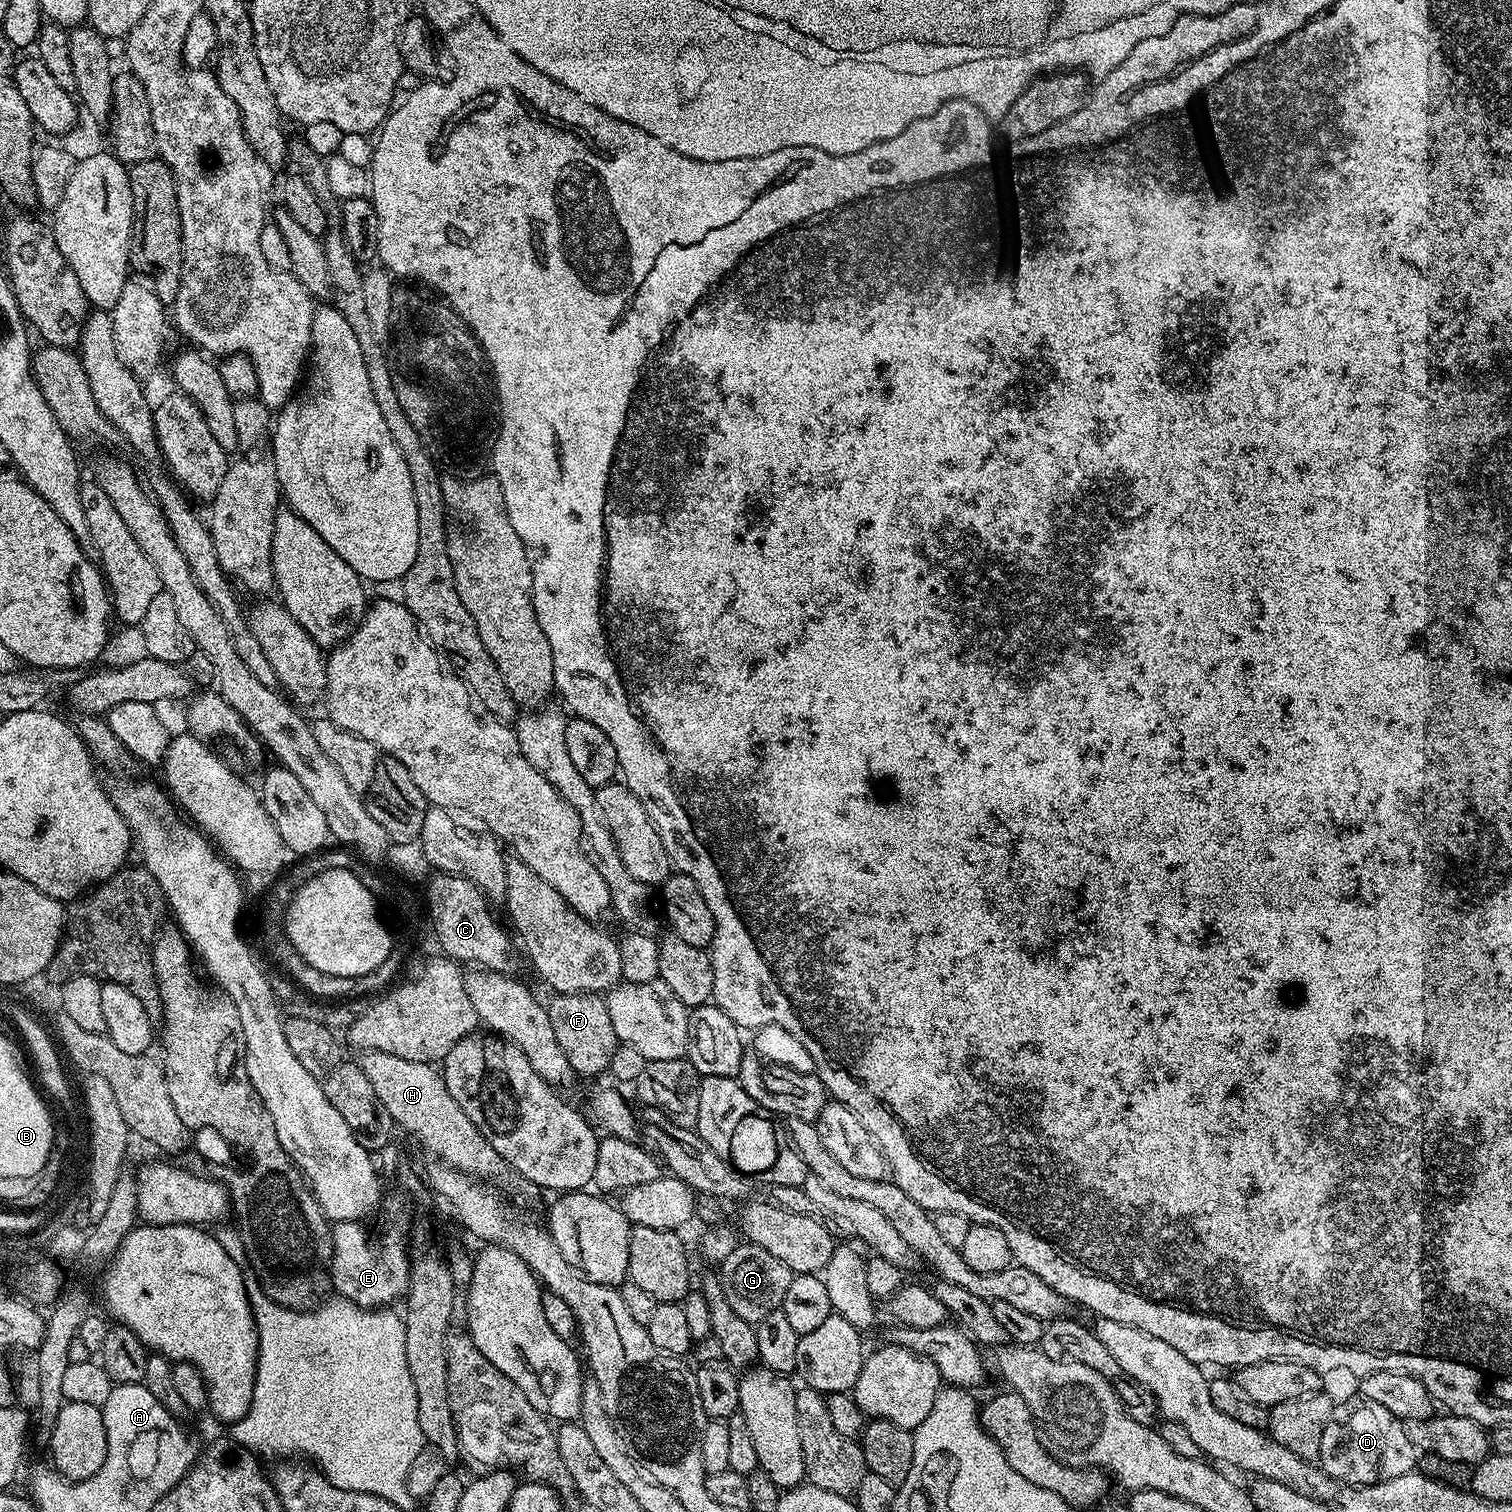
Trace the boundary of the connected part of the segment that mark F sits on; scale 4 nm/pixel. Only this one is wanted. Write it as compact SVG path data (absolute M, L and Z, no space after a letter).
M562 992L551 998L553 1000L546 1004L550 1023L554 1026L558 1046L562 1046L562 1054L566 1054L566 1062L570 1062L573 1073L577 1077L605 1075L618 1043L614 1022L610 1022L607 999L590 992Z

